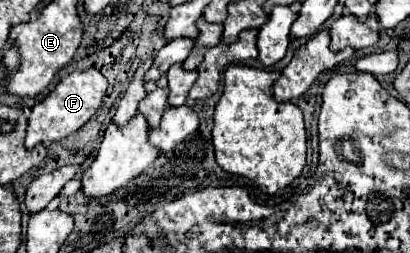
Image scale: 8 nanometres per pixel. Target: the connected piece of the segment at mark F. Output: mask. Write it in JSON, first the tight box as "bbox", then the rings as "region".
{"bbox":[26,68,108,148],"region":[[[88,68],[84,72],[76,70],[68,78],[60,80],[56,88],[32,108],[28,118],[28,130],[26,130],[26,148],[34,148],[38,142],[46,142],[46,144],[56,142],[80,130],[100,108],[106,88],[108,82],[96,68]]]}

